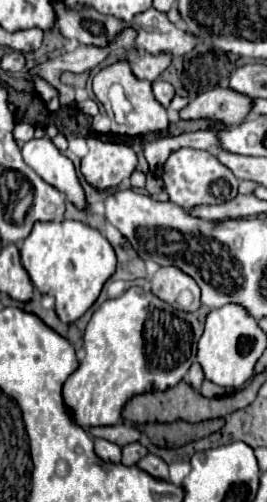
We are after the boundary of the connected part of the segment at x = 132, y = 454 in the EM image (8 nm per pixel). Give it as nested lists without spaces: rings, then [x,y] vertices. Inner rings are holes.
[[[129,443],[123,447],[123,465],[135,465],[143,455],[147,455],[147,449],[141,443]]]

